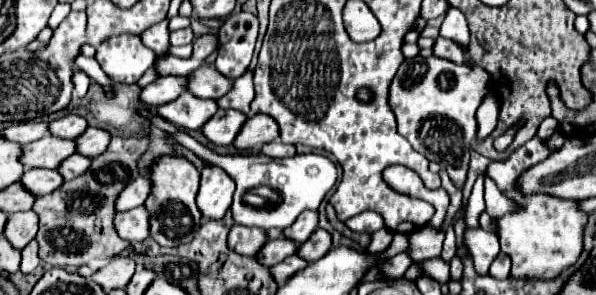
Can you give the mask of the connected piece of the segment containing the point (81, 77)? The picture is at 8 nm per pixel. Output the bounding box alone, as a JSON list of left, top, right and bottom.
[72,70,90,98]

